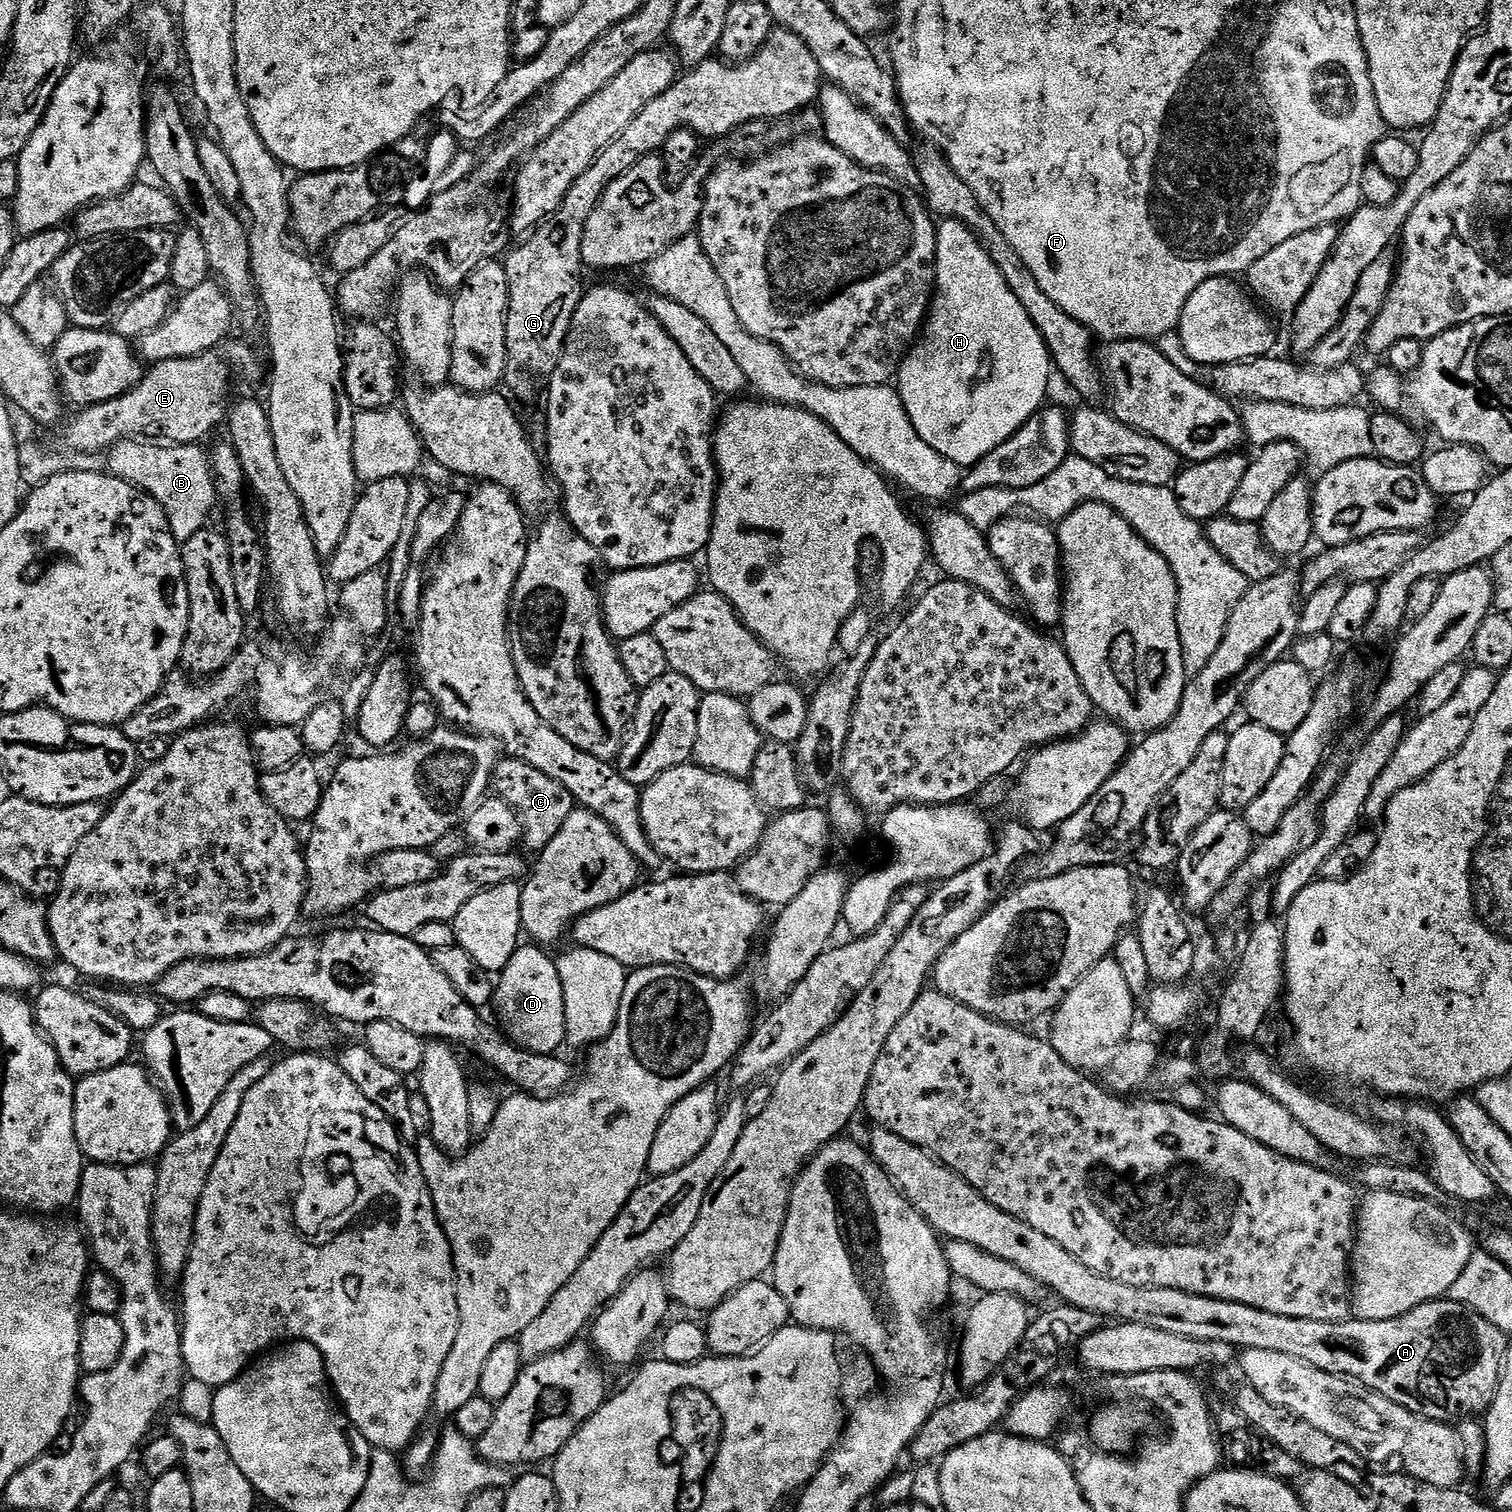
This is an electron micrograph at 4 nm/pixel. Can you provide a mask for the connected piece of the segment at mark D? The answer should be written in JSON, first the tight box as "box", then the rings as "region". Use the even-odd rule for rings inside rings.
{"box":[492,944,566,1055],"region":[[[524,944],[516,949],[515,954],[513,954],[510,958],[510,962],[507,963],[505,968],[499,976],[497,977],[494,989],[493,989],[493,1003],[492,1003],[492,1011],[494,1010],[494,1014],[496,1017],[495,1021],[499,1026],[501,1032],[507,1036],[507,1038],[512,1041],[513,1044],[519,1046],[520,1049],[524,1049],[530,1053],[540,1053],[540,1054],[548,1054],[555,1055],[560,1049],[558,1049],[561,1045],[564,1046],[566,1042],[565,1038],[565,999],[562,997],[562,984],[561,978],[558,976],[557,966],[555,964],[555,959],[550,955],[547,956],[545,949],[540,947],[539,945],[533,944]]]}

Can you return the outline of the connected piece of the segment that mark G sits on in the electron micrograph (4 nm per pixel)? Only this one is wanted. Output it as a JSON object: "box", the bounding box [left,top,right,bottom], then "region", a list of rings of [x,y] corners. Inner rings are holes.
{"box":[503,26,822,401],"region":[[[779,26],[773,27],[768,41],[749,60],[736,63],[713,58],[689,67],[685,72],[688,72],[685,76],[684,73],[677,75],[670,90],[649,102],[635,116],[634,122],[630,122],[630,126],[626,126],[626,130],[622,130],[622,134],[594,158],[582,178],[570,186],[556,213],[527,233],[525,244],[517,248],[515,245],[507,253],[503,261],[508,279],[506,346],[509,365],[520,371],[516,376],[517,401],[528,400],[536,392],[535,378],[524,372],[551,377],[564,352],[570,322],[582,295],[576,275],[582,269],[586,222],[590,214],[594,214],[610,182],[622,178],[622,174],[642,158],[657,155],[666,138],[679,128],[689,128],[708,142],[722,140],[755,120],[775,122],[805,111],[817,103],[822,87],[820,67],[814,62],[814,54],[810,54],[806,42],[802,42],[798,34]]]}

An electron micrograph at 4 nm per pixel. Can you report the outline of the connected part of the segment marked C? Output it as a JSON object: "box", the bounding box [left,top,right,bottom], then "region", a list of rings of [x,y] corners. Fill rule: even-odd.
{"box":[491,758,574,854],"region":[[[504,758],[497,763],[492,772],[491,791],[499,799],[504,800],[520,819],[520,831],[522,833],[523,847],[528,847],[533,854],[543,852],[544,847],[562,830],[562,822],[570,818],[574,801],[572,795],[564,786],[554,782],[552,778],[546,778],[540,770],[534,770],[534,766],[526,766],[526,762],[518,762],[511,758]]]}

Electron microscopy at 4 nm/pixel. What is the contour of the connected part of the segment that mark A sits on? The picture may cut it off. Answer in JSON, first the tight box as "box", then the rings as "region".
{"box":[867,1126,1510,1422],"region":[[[876,1126],[871,1130],[873,1132],[869,1134],[867,1143],[876,1164],[922,1214],[922,1218],[926,1218],[926,1222],[936,1233],[948,1240],[970,1242],[970,1246],[978,1246],[978,1250],[994,1258],[1012,1262],[1014,1266],[1018,1266],[1018,1270],[1026,1270],[1026,1274],[1035,1278],[1047,1291],[1049,1288],[1054,1295],[1061,1296],[1059,1299],[1065,1305],[1092,1311],[1116,1322],[1154,1326],[1154,1330],[1167,1330],[1170,1334],[1178,1334],[1181,1338],[1194,1338],[1198,1342],[1226,1342],[1237,1350],[1270,1350],[1274,1354],[1290,1354],[1290,1358],[1298,1358],[1318,1370],[1326,1370],[1339,1376],[1351,1376],[1353,1380],[1362,1382],[1364,1387],[1410,1410],[1413,1416],[1422,1416],[1425,1420],[1456,1422],[1461,1418],[1476,1418],[1487,1412],[1494,1402],[1494,1394],[1500,1381],[1500,1368],[1504,1365],[1504,1355],[1510,1347],[1509,1337],[1490,1322],[1486,1322],[1486,1318],[1482,1318],[1477,1312],[1471,1312],[1469,1308],[1450,1298],[1431,1300],[1386,1322],[1355,1318],[1342,1322],[1314,1322],[1310,1318],[1286,1318],[1282,1314],[1270,1314],[1266,1310],[1258,1310],[1242,1302],[1195,1296],[1182,1290],[1126,1286],[1122,1282],[1114,1282],[1110,1278],[1094,1274],[1090,1266],[1082,1266],[1082,1262],[1078,1262],[1074,1254],[1062,1250],[1062,1246],[1046,1238],[1046,1234],[1034,1230],[1034,1226],[1026,1226],[1026,1222],[986,1202],[986,1198],[975,1192],[957,1172],[950,1171],[946,1165],[939,1163],[935,1156],[929,1156],[925,1149],[898,1138],[898,1134],[885,1128]]]}

